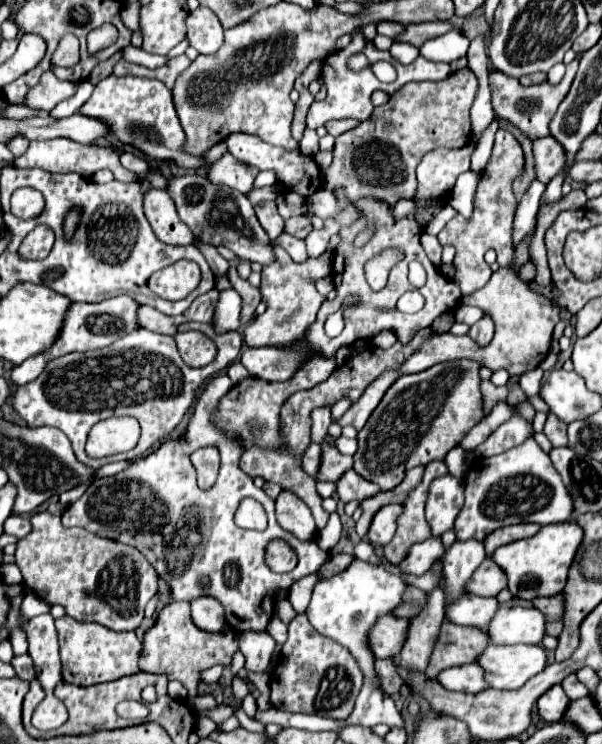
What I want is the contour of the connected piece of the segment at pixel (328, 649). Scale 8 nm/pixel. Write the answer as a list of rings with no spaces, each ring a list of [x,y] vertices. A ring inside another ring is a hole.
[[[298,614],[288,624],[288,640],[270,676],[274,708],[340,720],[352,712],[354,698],[358,696],[362,682],[364,674],[350,650],[340,646],[336,640],[318,634],[306,614]]]

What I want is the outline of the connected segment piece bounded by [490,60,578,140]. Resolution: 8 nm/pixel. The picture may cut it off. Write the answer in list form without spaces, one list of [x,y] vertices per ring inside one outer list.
[[[574,60],[572,64],[568,64],[566,68],[566,76],[564,80],[558,84],[558,86],[552,86],[548,82],[544,84],[534,84],[534,86],[522,86],[518,80],[498,72],[498,70],[492,70],[490,72],[490,90],[492,90],[492,108],[494,108],[494,114],[498,118],[504,118],[508,122],[512,122],[516,128],[520,128],[526,136],[530,138],[542,138],[542,136],[548,136],[548,124],[550,124],[550,118],[554,116],[554,110],[558,110],[562,98],[566,96],[566,90],[570,88],[570,82],[574,80],[574,74],[578,70],[578,60]]]

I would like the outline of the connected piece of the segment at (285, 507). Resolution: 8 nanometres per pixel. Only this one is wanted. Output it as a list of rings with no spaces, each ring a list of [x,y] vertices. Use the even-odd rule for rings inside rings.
[[[282,490],[276,498],[276,518],[278,524],[298,540],[316,540],[318,536],[310,508],[288,490]]]

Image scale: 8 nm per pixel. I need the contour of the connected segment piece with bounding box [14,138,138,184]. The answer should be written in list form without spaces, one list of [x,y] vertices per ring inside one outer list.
[[[56,138],[50,142],[30,142],[28,152],[22,154],[20,158],[16,158],[14,166],[18,166],[18,168],[42,168],[42,170],[48,170],[52,174],[76,172],[80,176],[92,176],[98,170],[108,168],[114,172],[114,178],[122,184],[134,184],[138,180],[138,176],[134,172],[128,172],[126,168],[122,168],[116,150],[108,150],[108,148],[102,148],[96,144],[78,144],[78,142],[70,142],[66,138]]]

